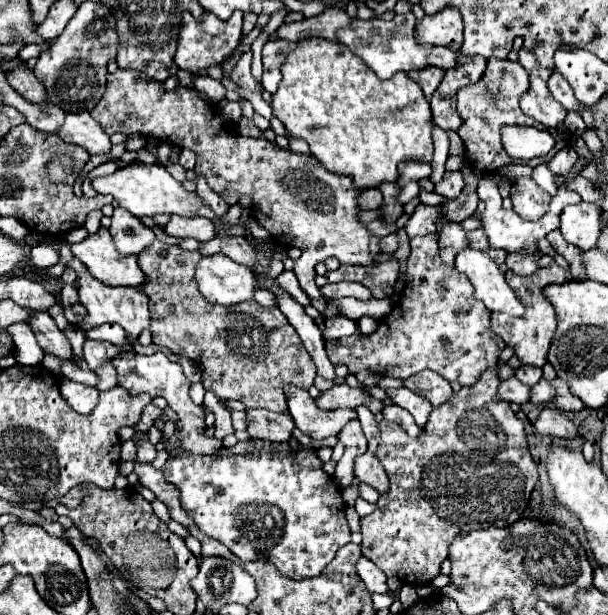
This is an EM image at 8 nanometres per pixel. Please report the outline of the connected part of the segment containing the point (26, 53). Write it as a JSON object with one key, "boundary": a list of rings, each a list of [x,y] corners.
{"boundary":[[[46,42],[46,44],[43,44],[42,46],[40,46],[38,44],[26,45],[25,47],[23,47],[20,50],[18,57],[22,61],[27,62],[31,58],[37,58],[39,56],[39,54],[42,51],[47,50],[49,48],[49,46],[50,46],[50,44],[48,42]]]}

